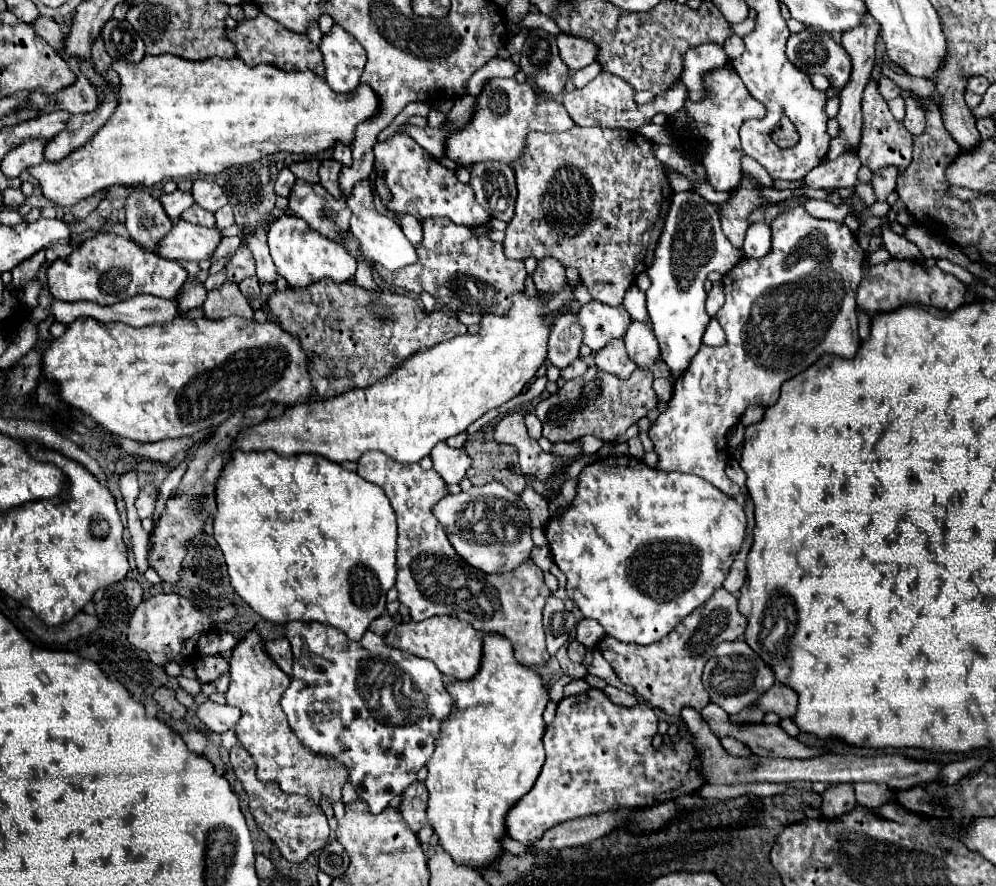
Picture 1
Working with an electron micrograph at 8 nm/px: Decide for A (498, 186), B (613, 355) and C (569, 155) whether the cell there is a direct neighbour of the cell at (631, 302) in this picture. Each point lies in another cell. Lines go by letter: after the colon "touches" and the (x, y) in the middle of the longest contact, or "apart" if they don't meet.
A: apart
B: apart
C: touches (625, 292)

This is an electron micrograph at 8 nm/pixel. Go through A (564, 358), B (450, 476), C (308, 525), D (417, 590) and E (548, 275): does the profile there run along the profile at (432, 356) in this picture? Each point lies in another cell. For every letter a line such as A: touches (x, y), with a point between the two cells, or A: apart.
A: touches (547, 342)
B: touches (435, 445)
C: touches (290, 455)
D: touches (387, 456)
E: touches (553, 295)

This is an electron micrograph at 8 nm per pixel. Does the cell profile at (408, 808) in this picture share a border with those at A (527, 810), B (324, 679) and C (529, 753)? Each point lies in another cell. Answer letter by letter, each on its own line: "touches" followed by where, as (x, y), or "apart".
A: apart
B: touches (408, 785)
C: touches (426, 801)

